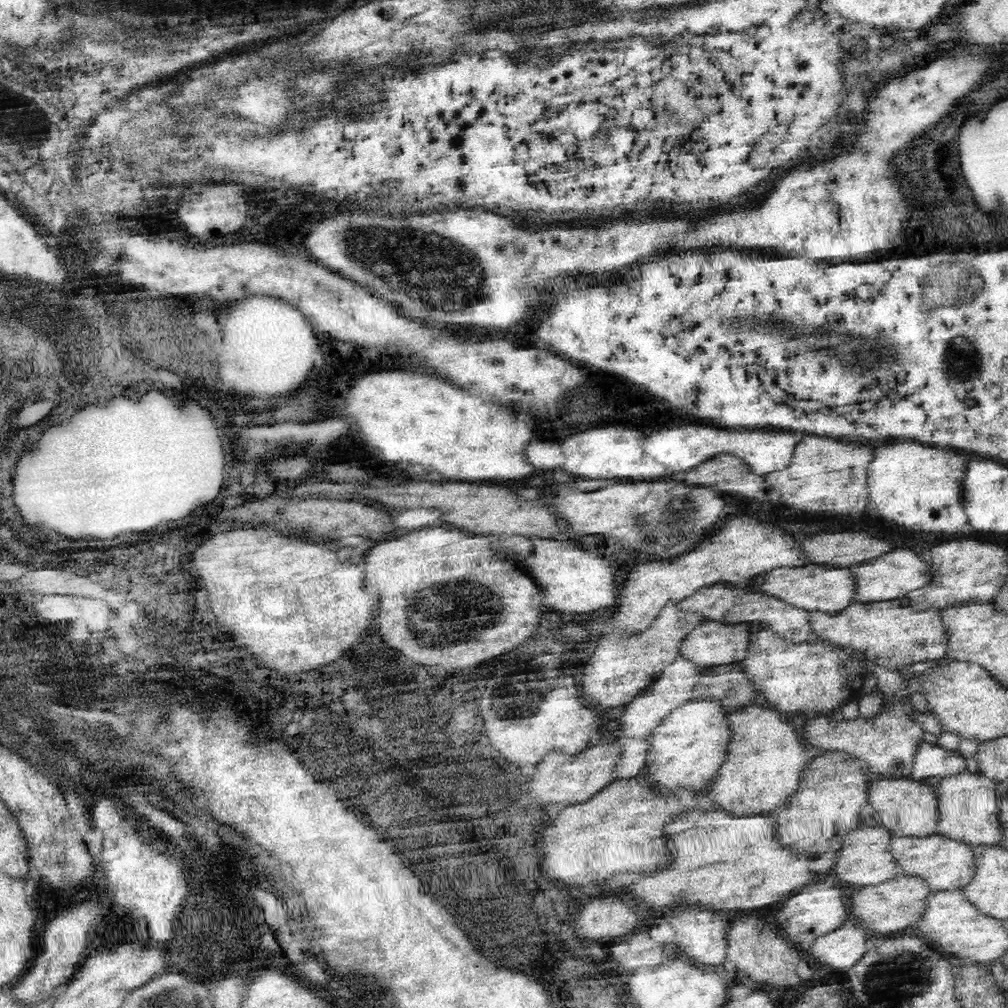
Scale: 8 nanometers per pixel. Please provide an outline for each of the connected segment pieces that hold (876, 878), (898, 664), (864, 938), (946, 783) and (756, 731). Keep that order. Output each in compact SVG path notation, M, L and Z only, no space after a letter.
M858 826L856 830L848 832L842 840L842 848L838 850L834 874L840 878L840 882L856 886L856 888L858 886L860 888L876 886L876 884L882 884L884 880L900 876L902 872L896 868L896 864L892 862L892 856L888 854L888 844L892 840L894 840L894 836L890 836L890 832L886 832L884 828Z
M904 598L876 604L848 604L840 612L808 612L808 626L812 640L822 640L838 648L852 650L866 656L870 662L900 672L922 660L944 658L946 634L940 622L940 610L912 612L904 608Z
M846 922L838 930L816 938L810 944L810 952L822 966L844 970L852 968L852 964L856 964L868 952L868 938L870 936L864 934L862 928L856 928Z
M962 772L958 776L942 778L940 786L934 790L938 798L936 808L936 830L934 836L942 836L946 840L956 840L966 846L998 846L1002 840L1002 832L998 828L996 810L998 810L998 790L1000 784L994 784L980 774Z
M742 706L728 714L726 720L730 738L724 762L706 788L708 810L724 812L732 818L748 818L784 806L788 796L798 788L802 770L812 760L804 756L804 740L800 740L790 722L784 722L768 706Z

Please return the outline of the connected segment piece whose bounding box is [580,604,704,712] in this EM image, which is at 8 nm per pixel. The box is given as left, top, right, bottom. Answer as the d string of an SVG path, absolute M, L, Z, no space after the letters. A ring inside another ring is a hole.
M668 604L652 622L652 626L646 628L644 632L628 640L618 640L612 636L600 638L596 642L598 648L594 650L594 656L586 662L580 680L582 682L580 696L584 700L584 706L606 712L610 708L630 704L636 696L646 692L668 666L672 666L680 658L678 656L680 640L702 622L704 622L702 618L696 618L688 612L680 612L676 610L674 604Z

